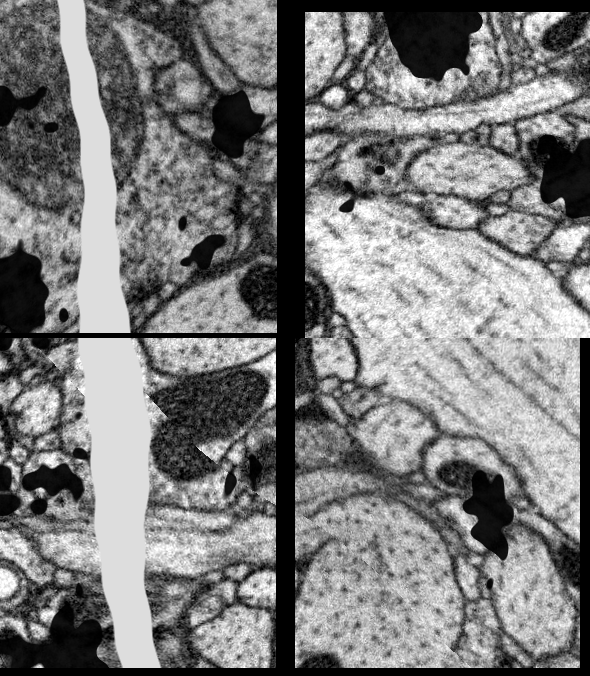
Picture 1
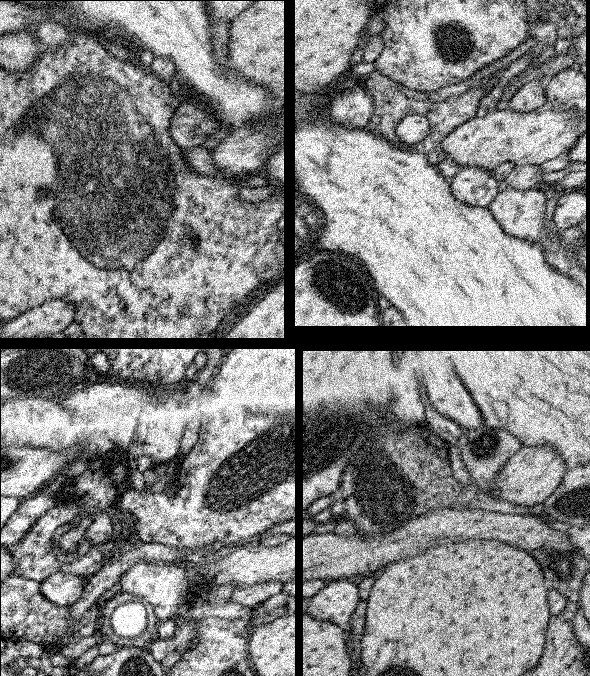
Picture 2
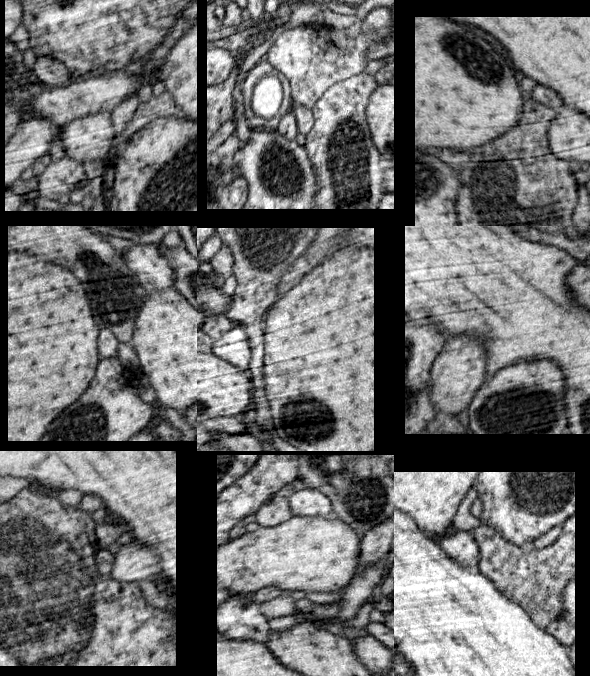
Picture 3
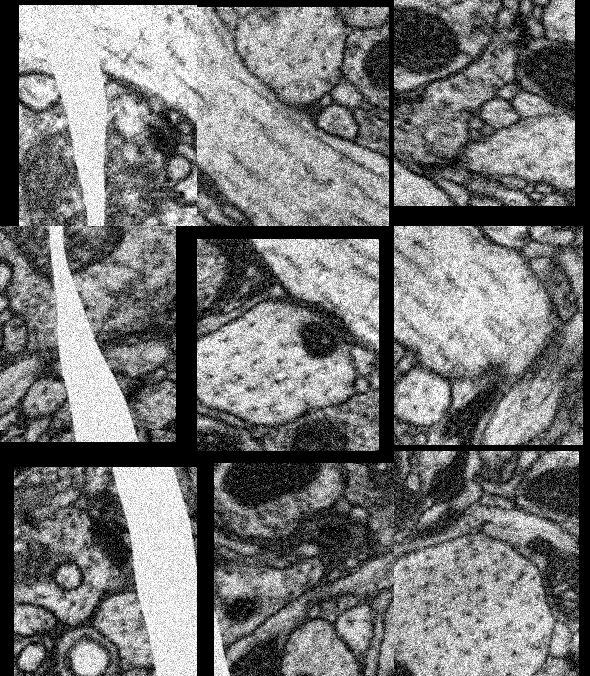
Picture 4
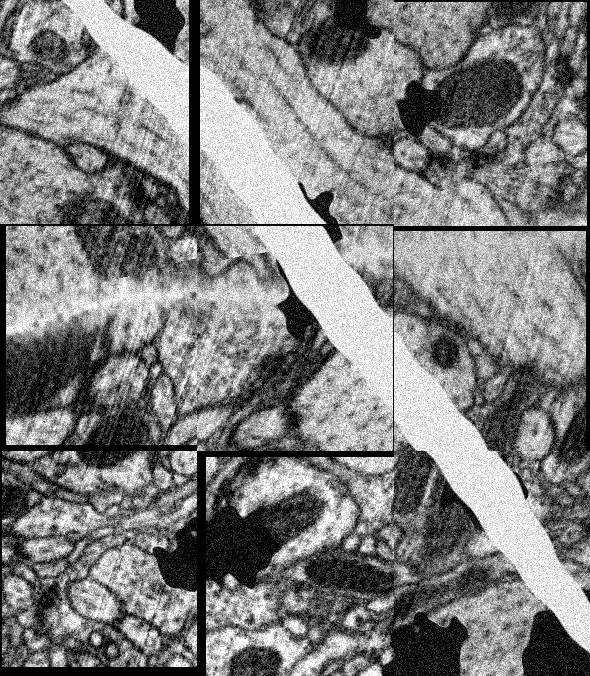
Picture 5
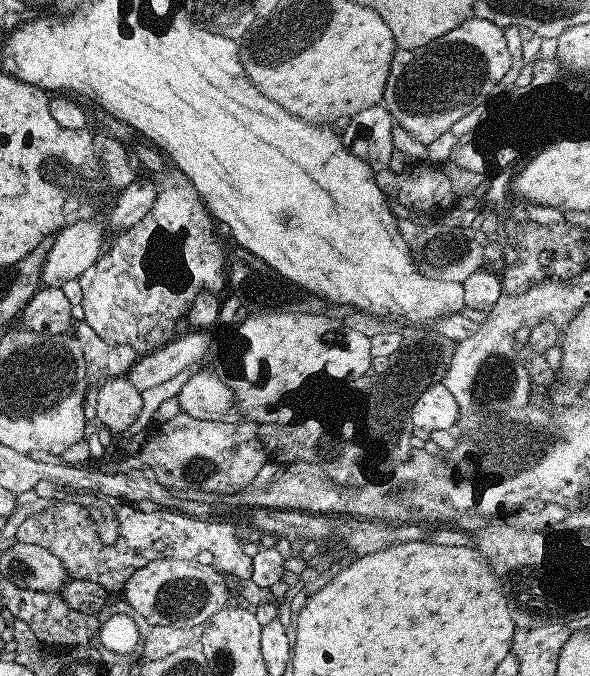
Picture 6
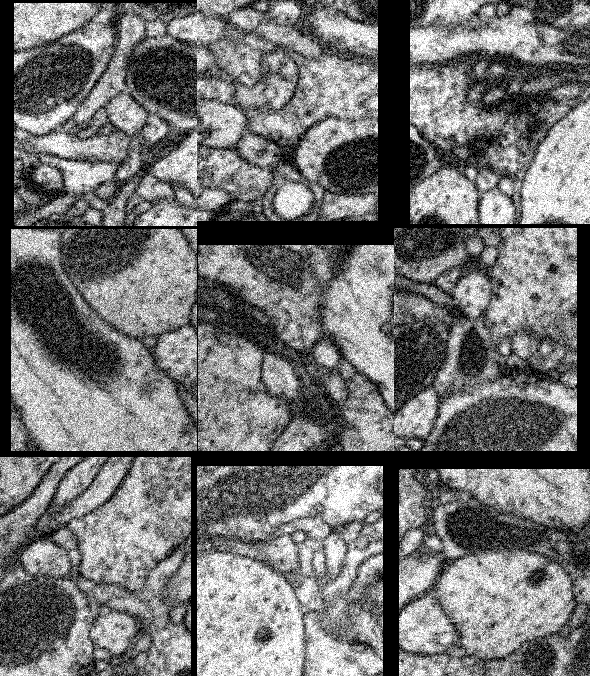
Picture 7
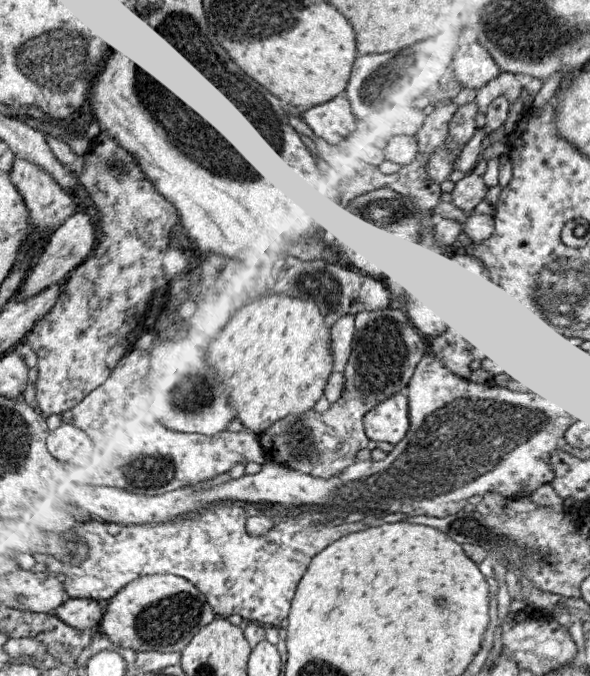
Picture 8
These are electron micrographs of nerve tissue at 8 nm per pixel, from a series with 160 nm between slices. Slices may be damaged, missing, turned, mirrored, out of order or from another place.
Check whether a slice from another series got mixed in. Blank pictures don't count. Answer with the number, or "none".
none

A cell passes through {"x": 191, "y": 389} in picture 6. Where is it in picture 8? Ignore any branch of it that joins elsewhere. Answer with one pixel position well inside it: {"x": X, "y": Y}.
{"x": 187, "y": 398}

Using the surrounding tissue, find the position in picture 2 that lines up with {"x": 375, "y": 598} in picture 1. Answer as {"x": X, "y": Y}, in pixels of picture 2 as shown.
{"x": 443, "y": 606}

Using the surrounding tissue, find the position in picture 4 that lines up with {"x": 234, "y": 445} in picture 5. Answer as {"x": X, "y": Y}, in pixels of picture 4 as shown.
{"x": 137, "y": 371}

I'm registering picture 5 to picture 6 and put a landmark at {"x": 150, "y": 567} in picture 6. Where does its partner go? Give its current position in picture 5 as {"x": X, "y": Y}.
{"x": 221, "y": 636}

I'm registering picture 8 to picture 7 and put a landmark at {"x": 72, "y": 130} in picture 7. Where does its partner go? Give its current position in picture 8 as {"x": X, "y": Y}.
{"x": 435, "y": 102}

